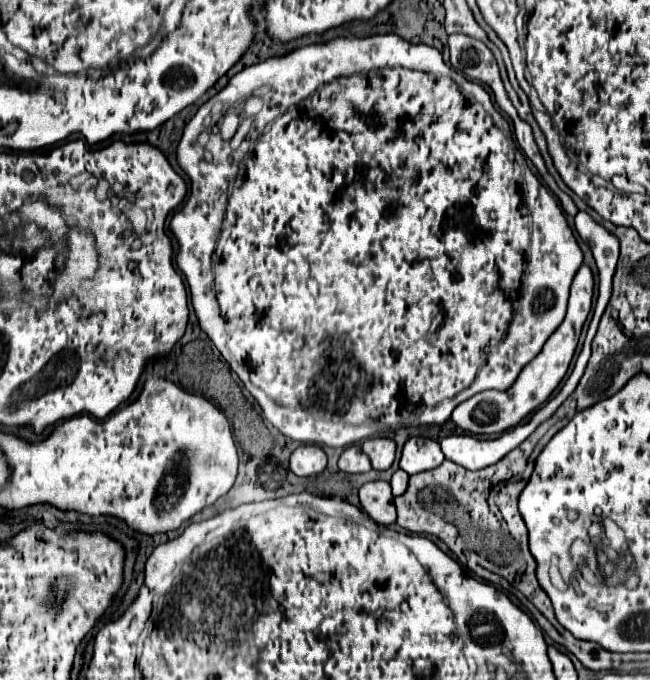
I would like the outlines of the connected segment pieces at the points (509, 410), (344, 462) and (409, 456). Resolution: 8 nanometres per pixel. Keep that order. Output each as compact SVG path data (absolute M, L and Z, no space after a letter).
M583 265L571 285L571 297L569 297L569 307L567 307L567 317L565 321L557 327L557 331L547 339L543 351L521 371L521 375L517 377L517 381L507 389L507 391L485 391L479 393L477 397L471 397L467 401L463 401L451 415L453 423L457 427L461 427L463 431L471 433L471 435L495 435L495 433L503 433L515 425L519 425L519 421L523 421L529 413L533 413L537 407L541 407L549 395L555 391L555 387L561 383L561 379L565 377L569 363L573 359L583 323L589 315L591 309L591 297L593 297L593 273L587 265Z
M351 445L339 457L339 469L345 473L367 473L371 471L371 463L359 445Z
M411 437L403 447L399 467L409 475L415 475L415 473L439 467L443 459L445 457L437 441L431 441L425 437Z

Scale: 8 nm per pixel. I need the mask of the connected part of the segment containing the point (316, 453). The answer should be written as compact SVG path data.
M301 445L291 455L291 471L299 477L319 475L327 467L327 455L319 445Z

